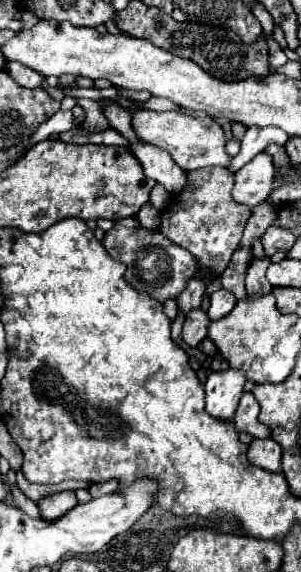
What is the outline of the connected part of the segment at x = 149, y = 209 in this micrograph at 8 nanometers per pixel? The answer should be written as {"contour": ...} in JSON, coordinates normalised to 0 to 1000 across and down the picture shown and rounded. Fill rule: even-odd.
{"contour":[[[485,355],[465,369],[458,369],[458,386],[472,397],[485,400],[518,400],[532,390],[532,369],[518,362],[505,362],[505,355]]]}

